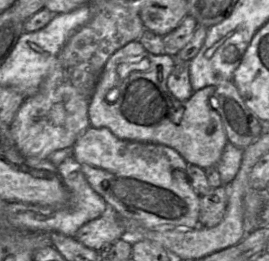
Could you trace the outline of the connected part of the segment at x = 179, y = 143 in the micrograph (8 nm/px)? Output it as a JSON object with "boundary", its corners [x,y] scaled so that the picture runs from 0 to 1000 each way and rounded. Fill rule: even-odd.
{"boundary":[[[513,153],[435,192],[398,230],[327,410],[335,483],[394,490],[465,540],[599,552],[639,567],[703,628],[751,648],[803,640],[848,544],[818,441],[799,421],[803,333],[766,330],[721,349],[691,387],[658,383],[621,337],[621,307],[654,245],[621,207],[569,211]]]}

